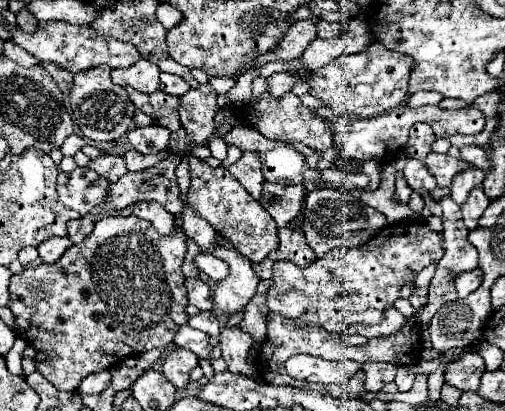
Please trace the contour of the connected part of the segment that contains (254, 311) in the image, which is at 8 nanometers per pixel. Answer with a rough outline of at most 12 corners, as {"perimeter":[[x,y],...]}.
{"perimeter":[[270,280],[258,284],[244,308],[240,328],[262,344],[266,338],[266,292]]}

